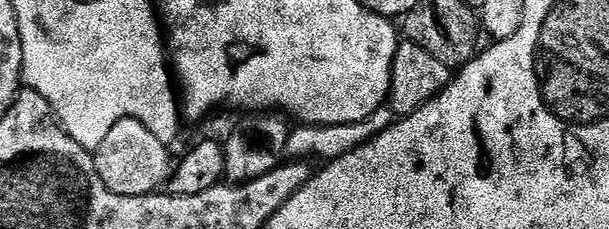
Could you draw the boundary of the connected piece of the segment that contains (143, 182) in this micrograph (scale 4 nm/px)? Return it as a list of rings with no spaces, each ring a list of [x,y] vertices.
[[[122,119],[105,133],[105,141],[95,152],[95,168],[101,181],[110,191],[125,197],[154,195],[166,184],[172,170],[173,158],[168,144],[157,141],[149,129],[136,119]]]

